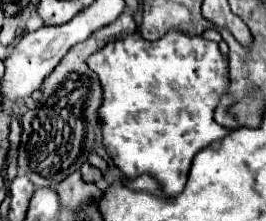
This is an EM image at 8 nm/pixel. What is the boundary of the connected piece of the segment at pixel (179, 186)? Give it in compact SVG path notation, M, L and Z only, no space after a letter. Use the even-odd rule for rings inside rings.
M171 31L159 41L145 41L141 35L129 35L115 43L107 43L107 47L87 59L87 65L97 73L103 87L103 107L99 107L99 115L103 121L103 145L113 163L131 179L151 175L167 197L183 191L193 157L231 133L231 129L221 127L213 119L213 111L223 91L229 87L225 57L213 41L187 37L179 31Z

